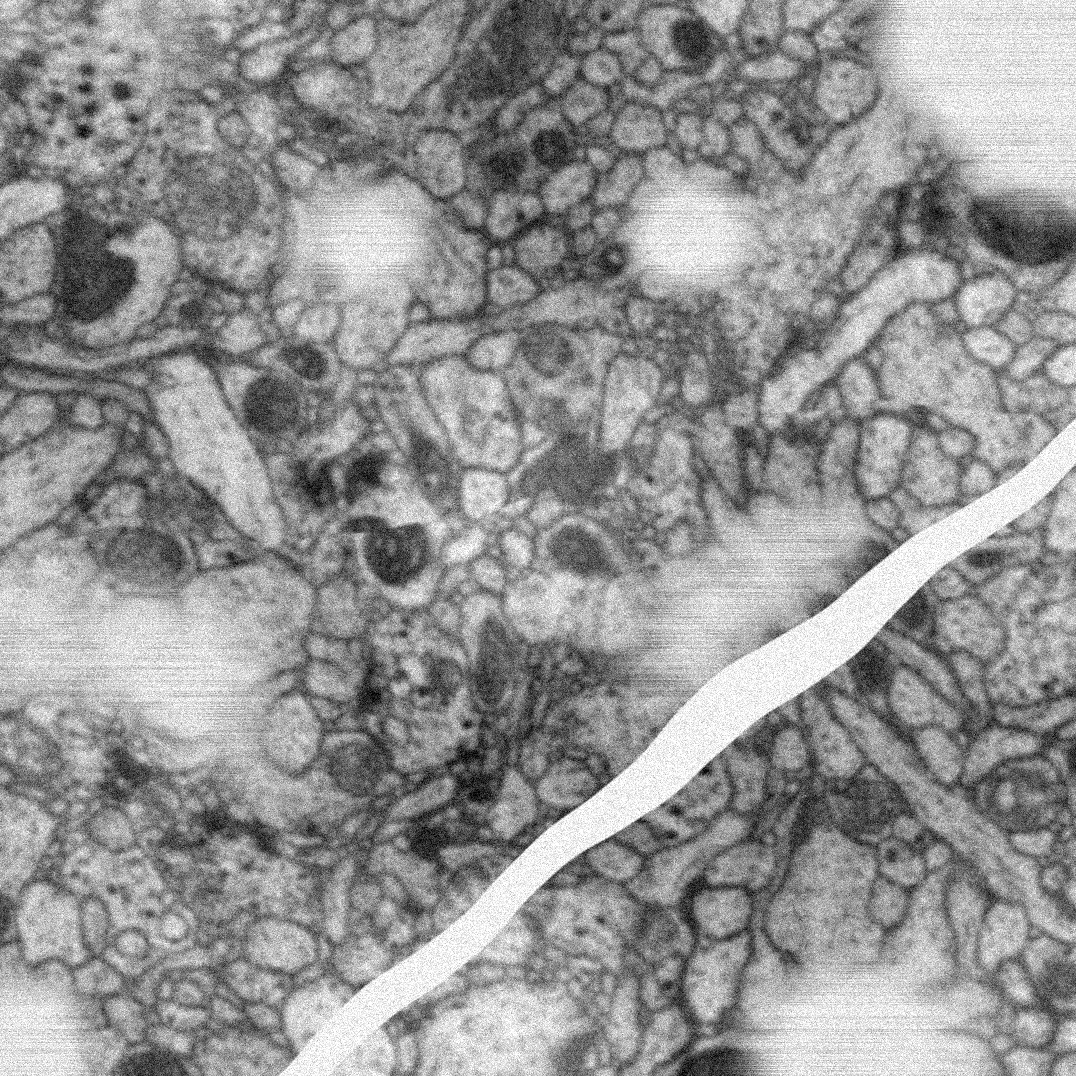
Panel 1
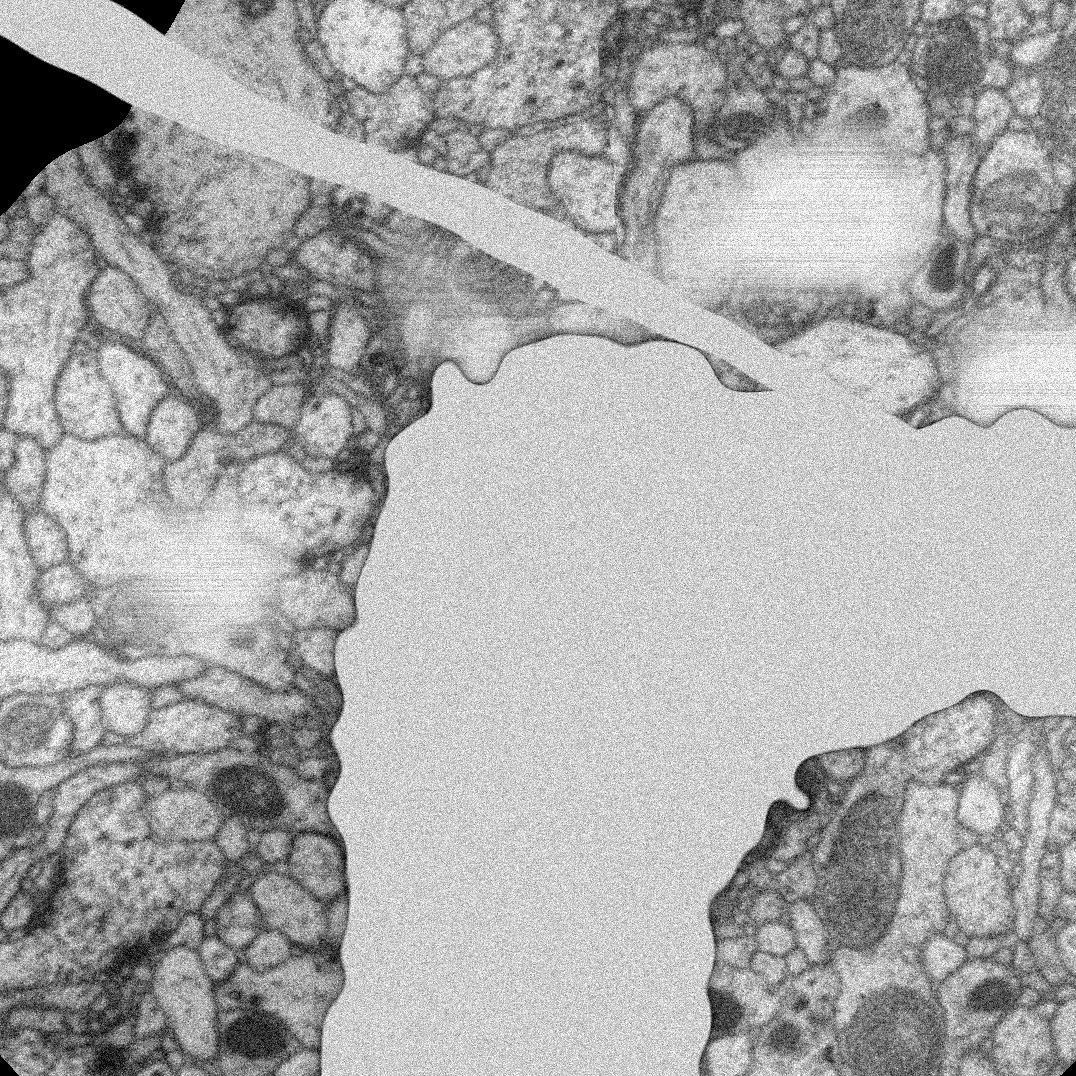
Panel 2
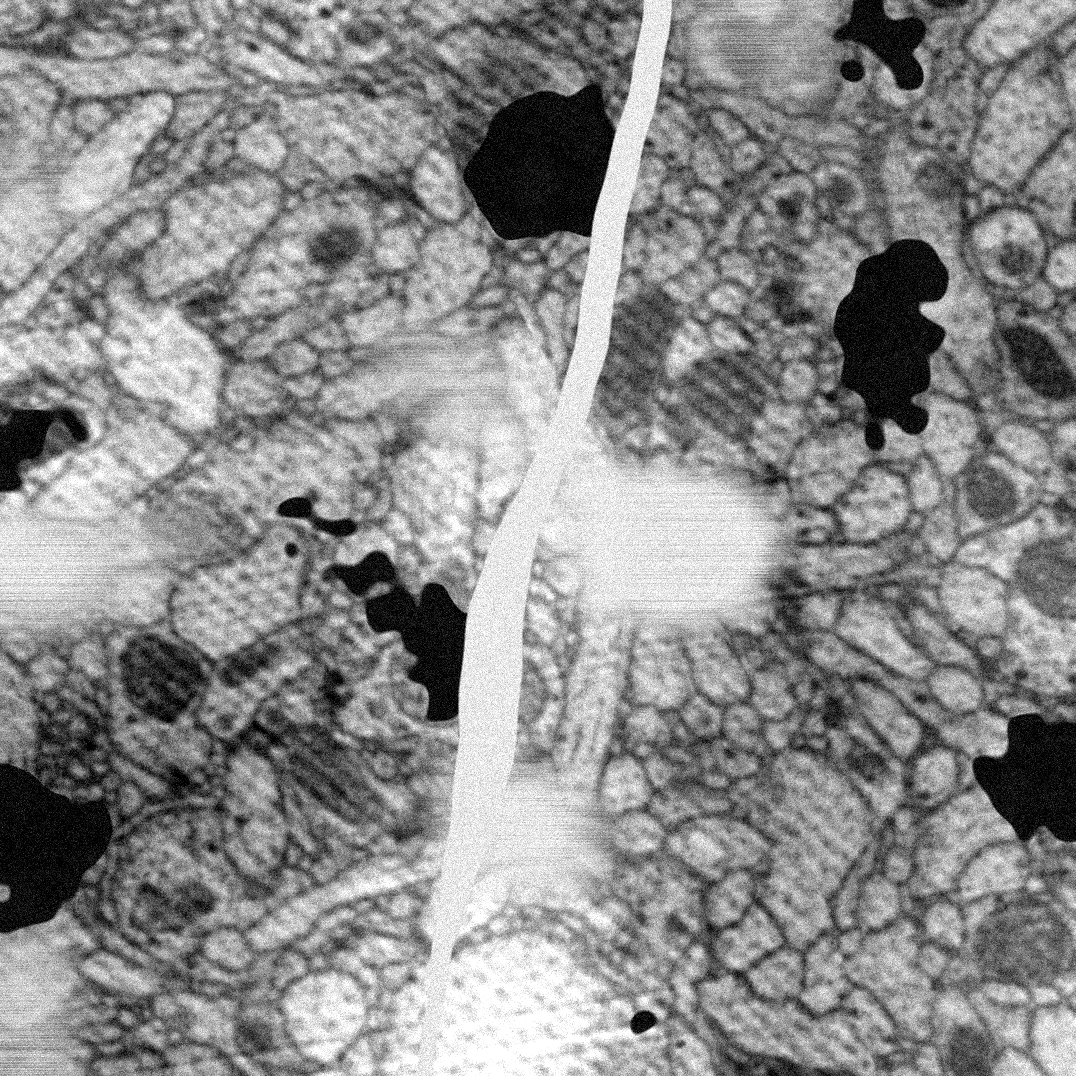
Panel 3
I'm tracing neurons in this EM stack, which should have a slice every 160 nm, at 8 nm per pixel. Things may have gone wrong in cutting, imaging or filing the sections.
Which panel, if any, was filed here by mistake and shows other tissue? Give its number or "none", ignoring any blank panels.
none

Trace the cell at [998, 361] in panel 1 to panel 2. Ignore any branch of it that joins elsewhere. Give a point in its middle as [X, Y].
[294, 1070]

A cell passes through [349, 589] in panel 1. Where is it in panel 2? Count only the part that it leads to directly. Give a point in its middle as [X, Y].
[665, 137]

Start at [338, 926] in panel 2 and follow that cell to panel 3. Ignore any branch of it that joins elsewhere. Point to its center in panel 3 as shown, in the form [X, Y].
[898, 440]

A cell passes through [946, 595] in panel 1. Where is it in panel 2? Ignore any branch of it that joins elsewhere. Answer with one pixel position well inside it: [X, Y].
[231, 839]

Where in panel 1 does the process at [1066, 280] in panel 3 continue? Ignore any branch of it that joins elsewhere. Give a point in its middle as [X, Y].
[981, 302]

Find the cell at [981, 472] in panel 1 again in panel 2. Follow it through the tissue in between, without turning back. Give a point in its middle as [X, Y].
[238, 921]

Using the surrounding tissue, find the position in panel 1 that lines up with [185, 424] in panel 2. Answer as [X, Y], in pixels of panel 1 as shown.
[711, 897]

